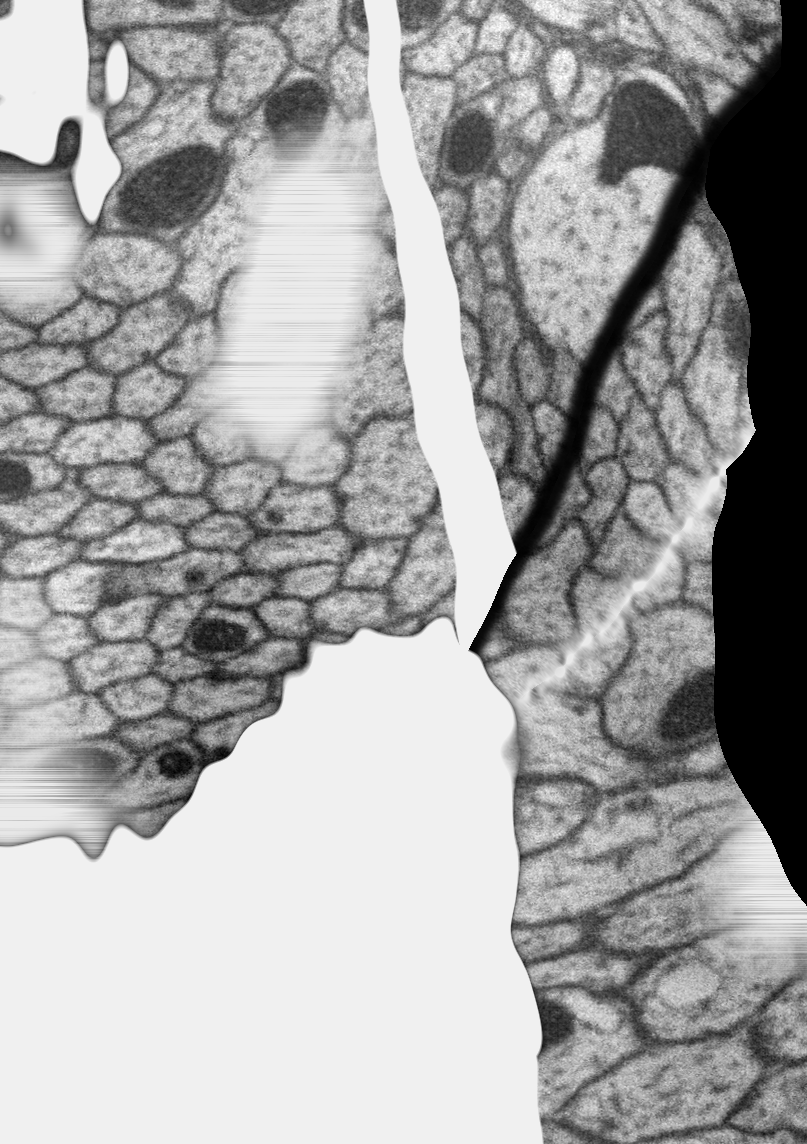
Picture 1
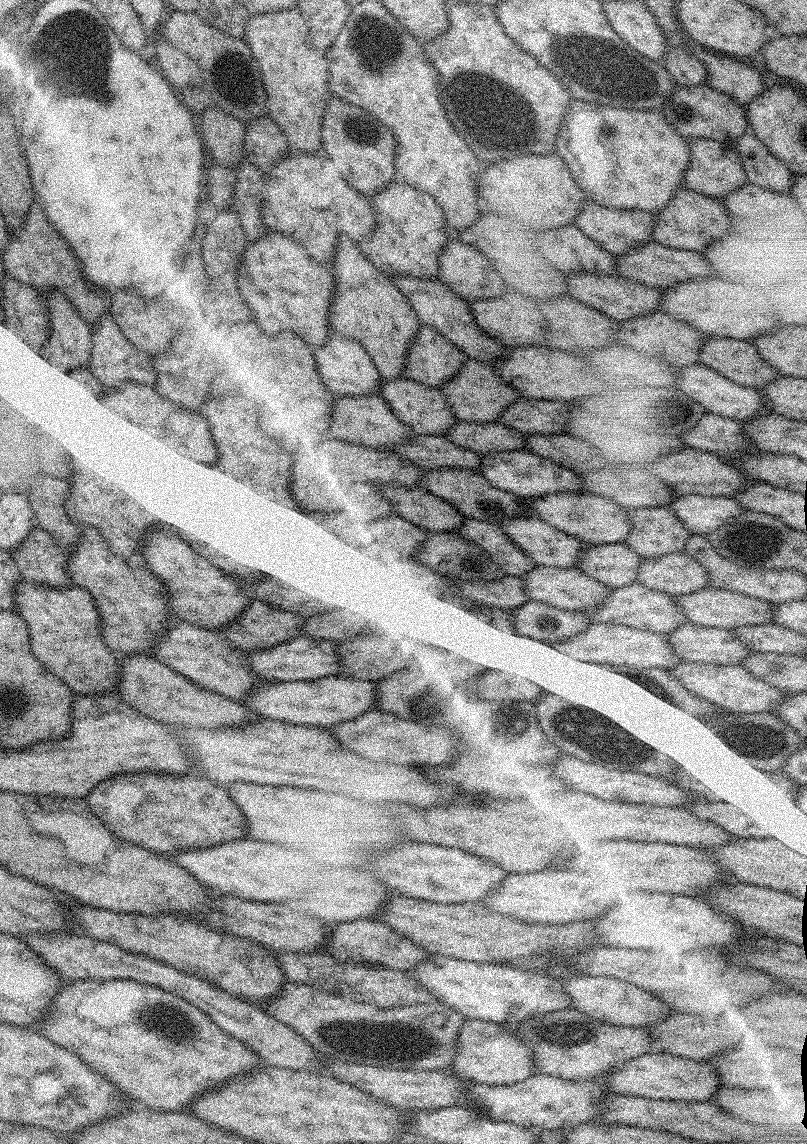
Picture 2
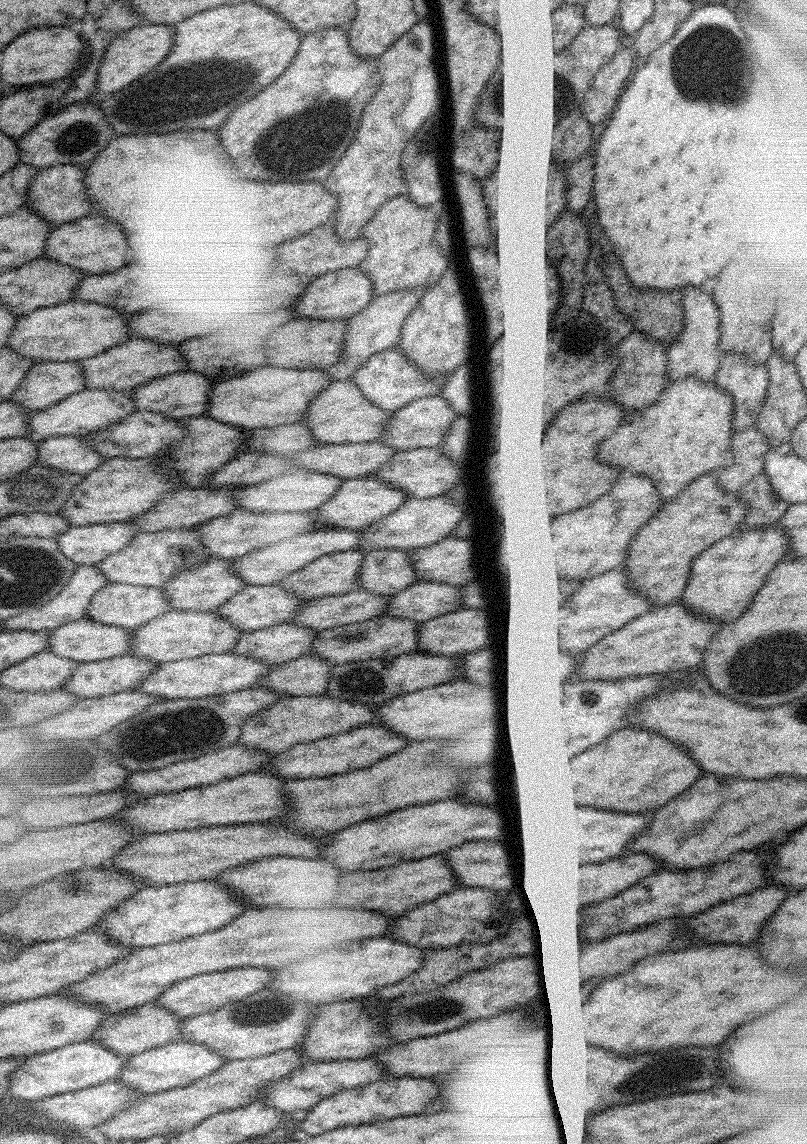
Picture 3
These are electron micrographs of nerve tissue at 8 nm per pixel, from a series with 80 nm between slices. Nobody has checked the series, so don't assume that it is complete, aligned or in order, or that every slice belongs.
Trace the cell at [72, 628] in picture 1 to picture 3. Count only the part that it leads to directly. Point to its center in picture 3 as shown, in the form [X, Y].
[202, 589]

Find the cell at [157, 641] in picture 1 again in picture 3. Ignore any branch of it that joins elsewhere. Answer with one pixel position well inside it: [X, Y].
[335, 574]

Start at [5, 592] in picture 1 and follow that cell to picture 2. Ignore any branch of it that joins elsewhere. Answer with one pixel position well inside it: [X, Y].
[656, 534]

